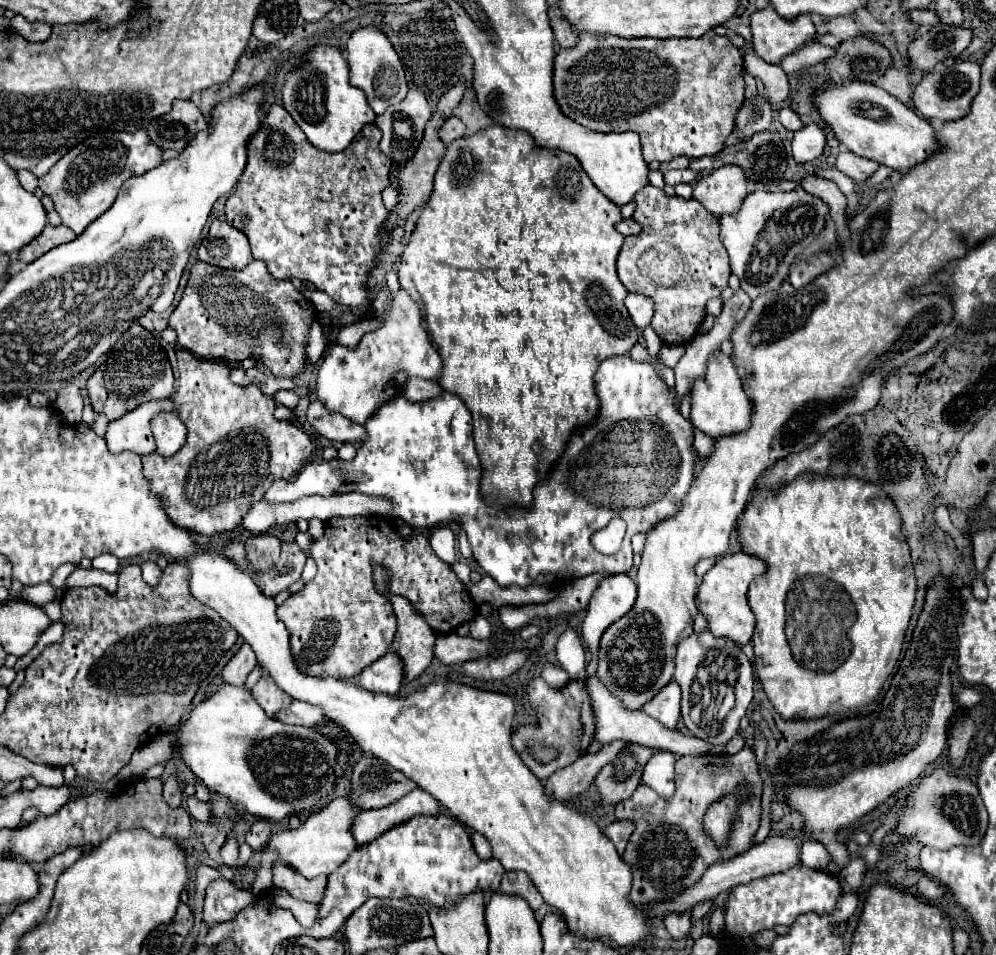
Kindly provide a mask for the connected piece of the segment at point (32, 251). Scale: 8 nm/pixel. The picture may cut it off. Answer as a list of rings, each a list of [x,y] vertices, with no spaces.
[[[46,226],[44,228],[44,232],[36,238],[36,240],[32,240],[28,246],[24,246],[22,250],[20,250],[20,258],[24,260],[24,262],[34,262],[34,260],[38,260],[42,254],[46,254],[48,250],[52,250],[52,248],[56,248],[56,246],[60,246],[60,244],[66,244],[66,242],[72,242],[76,238],[76,234],[70,230],[70,228],[66,228],[66,226]]]

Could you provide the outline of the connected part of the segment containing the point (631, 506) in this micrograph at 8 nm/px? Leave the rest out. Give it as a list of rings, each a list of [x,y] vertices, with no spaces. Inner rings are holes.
[[[630,356],[606,358],[594,374],[594,386],[600,400],[598,416],[588,426],[580,426],[572,432],[564,452],[552,464],[548,476],[534,486],[534,502],[528,508],[516,504],[490,504],[482,496],[482,466],[474,448],[472,416],[462,400],[448,392],[426,402],[410,402],[400,394],[398,398],[382,404],[382,408],[378,408],[378,412],[374,412],[374,416],[364,424],[368,438],[358,448],[354,460],[310,462],[300,470],[296,480],[276,480],[268,488],[264,500],[268,504],[286,504],[314,494],[332,496],[344,492],[362,492],[390,498],[394,502],[394,518],[402,518],[414,530],[426,530],[438,522],[454,520],[468,534],[476,562],[502,588],[558,588],[564,582],[596,572],[626,574],[632,568],[632,534],[650,532],[658,522],[678,512],[696,476],[700,458],[694,450],[694,426],[680,414],[676,390],[668,388],[666,382],[656,376],[650,362],[636,362]],[[614,516],[624,518],[628,530],[622,548],[612,556],[604,556],[594,550],[590,536],[604,528]]]

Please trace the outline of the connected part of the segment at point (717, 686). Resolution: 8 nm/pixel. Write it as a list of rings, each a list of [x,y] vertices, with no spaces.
[[[710,630],[694,632],[678,644],[676,652],[676,674],[674,680],[682,686],[682,720],[686,728],[700,740],[706,740],[712,746],[726,746],[736,734],[740,718],[748,712],[748,706],[754,696],[754,670],[752,662],[744,654],[742,646],[732,640],[718,638]]]

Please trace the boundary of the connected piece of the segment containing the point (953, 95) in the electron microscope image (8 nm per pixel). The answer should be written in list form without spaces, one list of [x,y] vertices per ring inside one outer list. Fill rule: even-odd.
[[[956,62],[948,68],[928,72],[914,88],[912,100],[914,100],[914,106],[918,108],[918,112],[926,120],[932,120],[932,118],[938,118],[944,122],[958,120],[958,118],[968,116],[970,104],[972,104],[974,96],[978,94],[978,82],[980,82],[980,66],[976,62]]]

